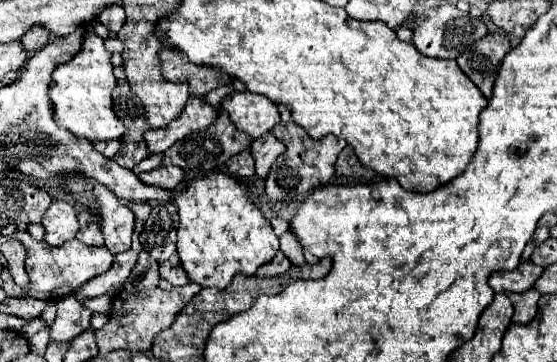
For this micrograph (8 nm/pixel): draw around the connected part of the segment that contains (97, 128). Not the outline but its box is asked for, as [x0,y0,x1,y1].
[50,26,126,142]

